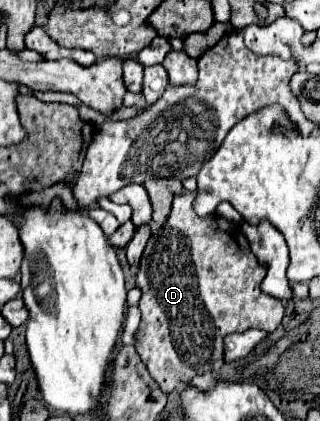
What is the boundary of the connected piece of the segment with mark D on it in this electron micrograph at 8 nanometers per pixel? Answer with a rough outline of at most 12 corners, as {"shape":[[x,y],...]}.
{"shape":[[175,195],[135,275],[135,349],[163,393],[273,333],[243,231]]}

